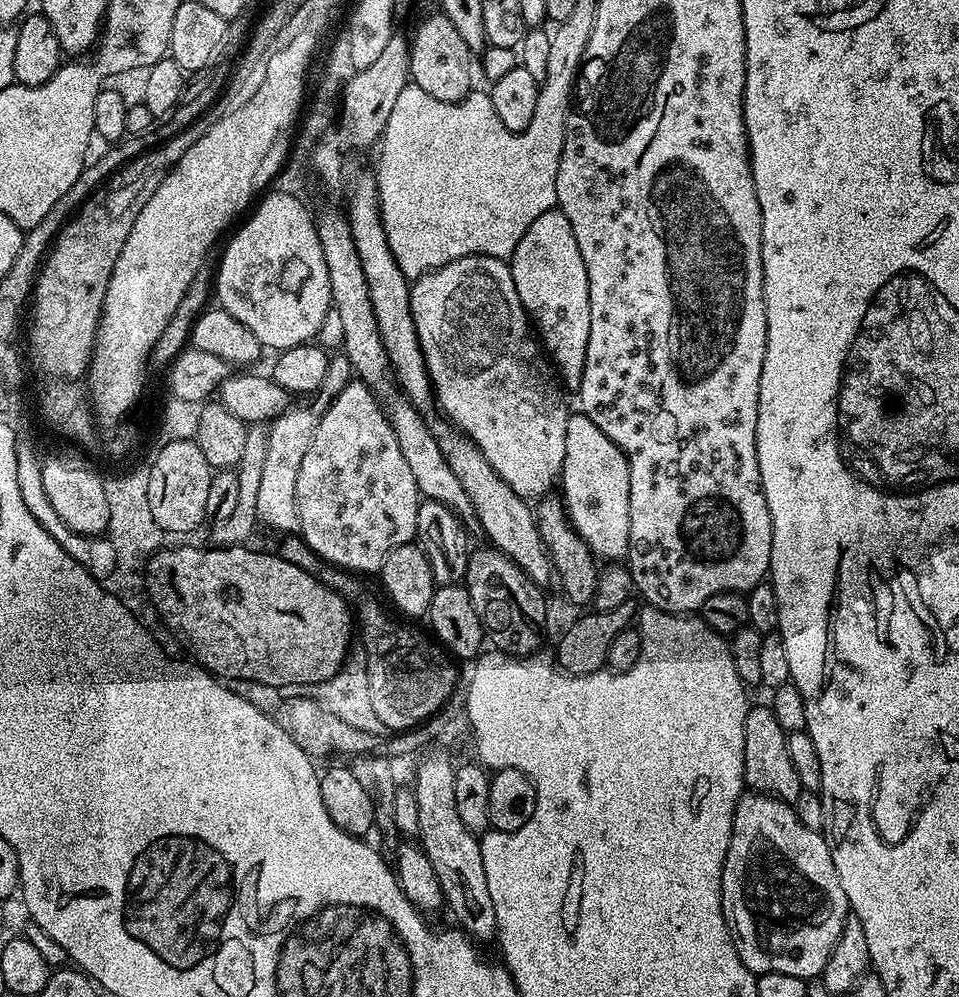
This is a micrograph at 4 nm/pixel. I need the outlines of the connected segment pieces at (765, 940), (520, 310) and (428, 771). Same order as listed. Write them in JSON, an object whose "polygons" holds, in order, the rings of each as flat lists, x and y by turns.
{"polygons":[[[759,794,741,795,736,804,730,846,722,866,720,897,738,958,753,974,794,974,794,978,806,981,819,977,850,915,846,890,842,890,838,870,834,870,827,839,810,826,802,826,793,805]],[[493,256,452,260,446,266,434,268,411,281,410,310,438,408,480,448,486,462,500,475,502,482,514,490,514,494,529,502,549,495,553,491,552,483,557,483,564,468,566,422,570,409,564,405,553,365,546,359,530,327,530,317,518,298,518,290,514,290,511,267]],[[432,752,421,758,414,781,418,804,418,843,426,858,430,858,434,874,438,874,447,911,452,911,453,918,457,920,453,921,473,941,481,942,496,936,494,902,490,902,490,890,486,887,477,833,466,830,466,826,462,826,462,818,458,818,458,806,454,803,455,777,456,768,446,753]]]}

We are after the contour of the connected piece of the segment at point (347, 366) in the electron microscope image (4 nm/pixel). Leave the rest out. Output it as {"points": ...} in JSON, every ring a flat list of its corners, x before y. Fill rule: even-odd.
{"points":[[329,355,326,378,322,378,322,386,311,397,312,408,296,408,289,406,283,414,271,421,268,429,268,449,266,464,262,466,262,482,258,485,258,520,281,534,296,534,300,530,298,518,298,502,296,487,298,486,298,470,302,470,302,458,310,446,310,438,314,430,318,430,320,413,332,405,332,400,353,379,351,364,343,355]]}

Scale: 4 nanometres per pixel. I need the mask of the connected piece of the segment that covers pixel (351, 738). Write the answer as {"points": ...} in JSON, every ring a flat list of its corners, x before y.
{"points":[[252,679,230,680,227,681,226,687,234,694,238,694,238,698,245,698,262,714,266,714,280,730,286,731,286,734,301,746,304,753,313,758,340,751,344,754,354,754,353,756,366,756,383,747,383,737,356,730,350,723,344,723,324,710,314,700,304,697,284,698,280,696,278,688,262,682,254,682]]}

